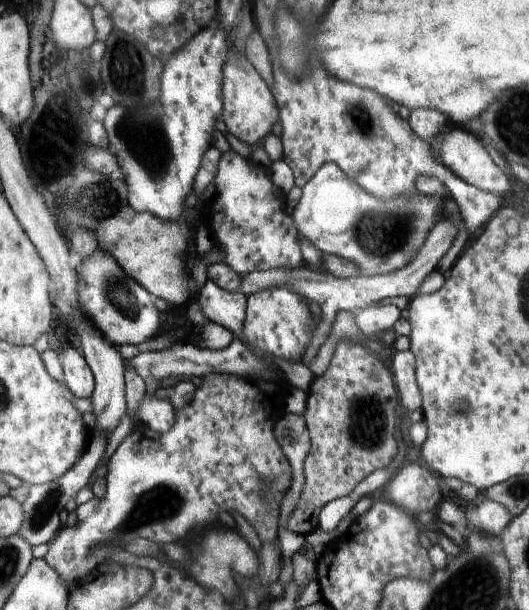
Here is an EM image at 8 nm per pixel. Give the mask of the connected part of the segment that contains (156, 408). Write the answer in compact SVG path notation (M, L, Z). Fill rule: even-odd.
M148 393L140 404L138 416L143 421L143 426L152 433L166 434L176 426L176 420L178 420L176 411L177 408L169 398L160 399Z

